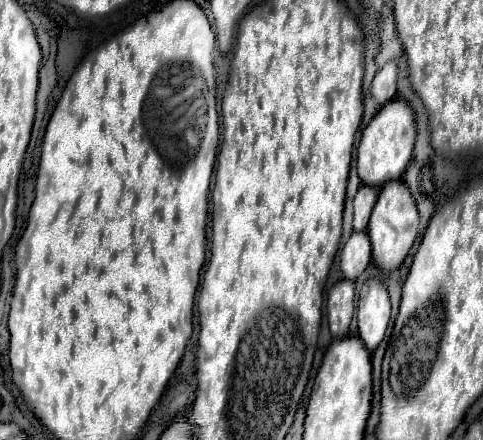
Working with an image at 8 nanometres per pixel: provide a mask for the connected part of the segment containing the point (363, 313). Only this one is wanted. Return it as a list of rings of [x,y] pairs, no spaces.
[[[379,280],[365,282],[357,304],[357,322],[359,322],[359,336],[369,352],[373,352],[381,344],[389,318],[391,318],[391,304],[387,288]]]

